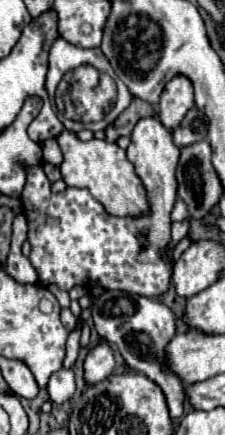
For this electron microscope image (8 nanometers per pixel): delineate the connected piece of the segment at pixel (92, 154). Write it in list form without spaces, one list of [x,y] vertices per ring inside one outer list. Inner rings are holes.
[[[63,131],[57,137],[57,143],[61,145],[65,157],[59,169],[63,181],[69,187],[89,189],[91,195],[105,207],[105,211],[115,217],[143,217],[151,213],[145,185],[141,185],[141,179],[137,177],[135,167],[127,159],[125,151],[119,149],[115,143],[107,143],[103,139],[79,141],[73,131]]]

